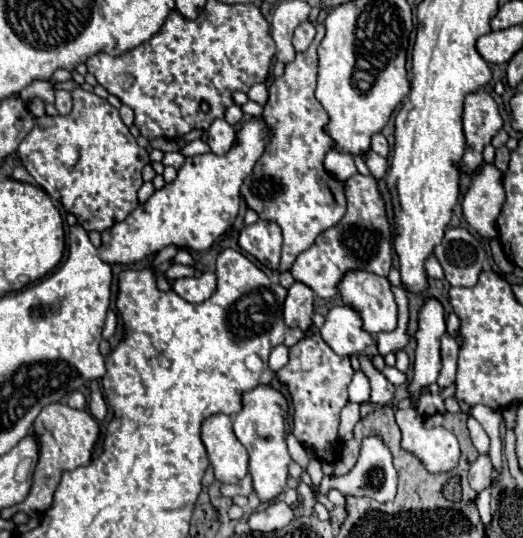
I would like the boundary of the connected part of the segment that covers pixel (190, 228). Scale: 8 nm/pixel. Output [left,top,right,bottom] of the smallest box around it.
[102,116,272,264]

